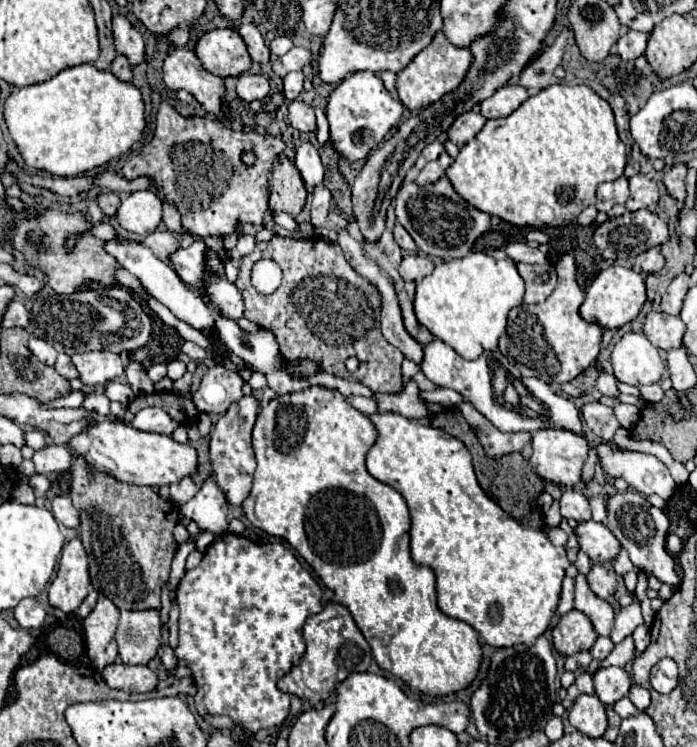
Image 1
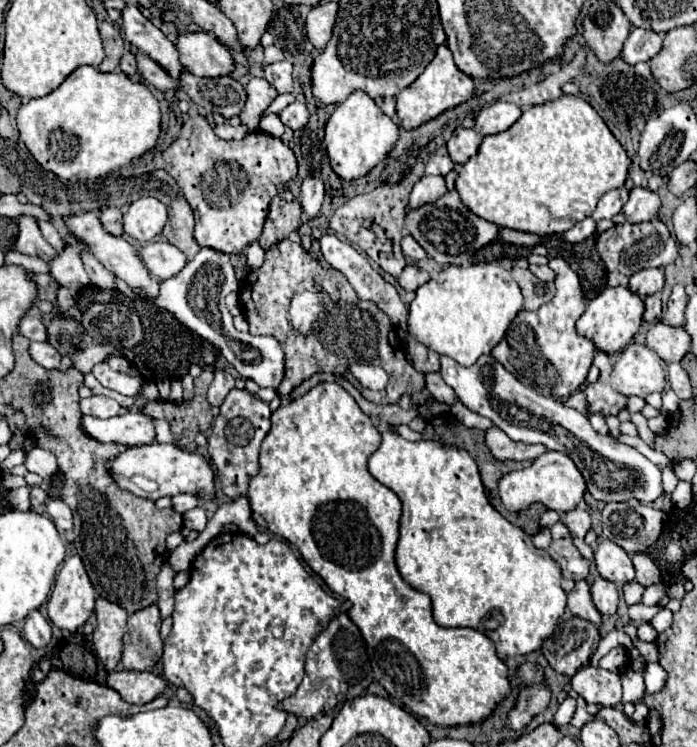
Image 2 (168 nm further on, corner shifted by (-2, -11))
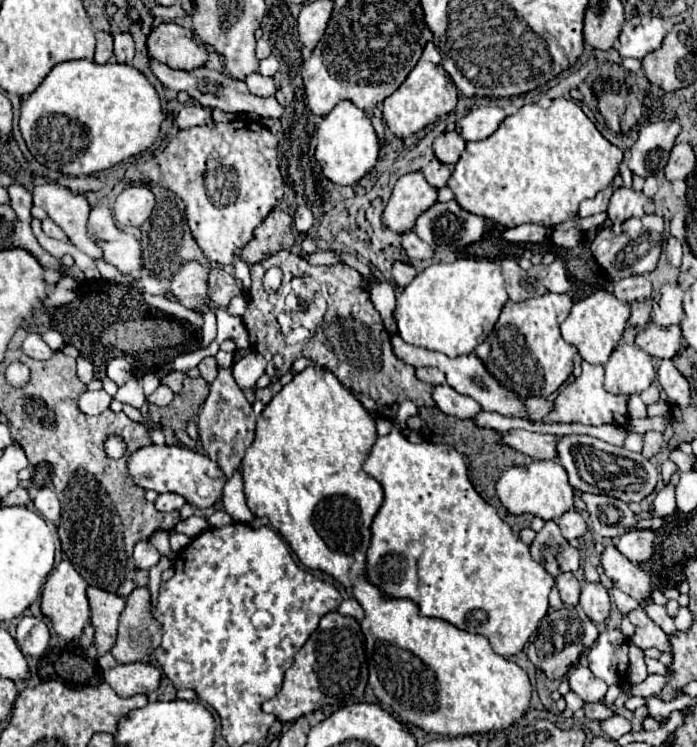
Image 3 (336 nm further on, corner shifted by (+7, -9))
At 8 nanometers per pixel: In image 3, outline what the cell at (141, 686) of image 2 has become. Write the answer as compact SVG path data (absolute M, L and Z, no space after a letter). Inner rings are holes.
M148 663L116 665L104 671L104 681L116 691L118 697L132 697L138 693L152 693L160 683L160 669Z

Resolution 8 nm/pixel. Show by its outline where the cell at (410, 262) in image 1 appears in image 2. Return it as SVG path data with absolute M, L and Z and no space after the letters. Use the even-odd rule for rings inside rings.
M407 265L403 269L403 273L399 275L399 285L405 289L405 291L417 291L417 287L421 287L423 283L427 283L431 277L427 271L415 267L415 265Z

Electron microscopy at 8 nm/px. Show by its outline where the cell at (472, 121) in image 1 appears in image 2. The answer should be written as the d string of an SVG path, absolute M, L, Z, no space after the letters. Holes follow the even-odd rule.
M457 127L451 135L451 139L447 141L447 151L449 151L449 157L463 165L469 157L473 157L479 149L483 141L483 135L479 135L475 129L463 129L463 127Z

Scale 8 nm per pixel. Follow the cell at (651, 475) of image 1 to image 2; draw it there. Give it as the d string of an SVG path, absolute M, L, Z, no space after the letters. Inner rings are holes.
M481 355L475 365L463 367L451 357L441 357L441 375L449 387L455 389L459 401L469 407L471 411L489 417L501 431L505 431L511 439L523 441L523 443L543 443L551 451L565 453L573 459L575 467L581 471L587 491L597 501L629 501L637 499L641 503L653 503L663 495L663 483L661 483L661 471L655 463L651 463L647 457L643 457L637 449L619 443L611 435L599 435L589 419L581 415L579 411L563 405L559 399L543 397L535 389L523 385L517 381L499 361L495 361L491 355ZM509 405L517 405L519 409L527 411L533 417L539 417L545 421L545 427L523 427L513 425L507 419L505 409Z

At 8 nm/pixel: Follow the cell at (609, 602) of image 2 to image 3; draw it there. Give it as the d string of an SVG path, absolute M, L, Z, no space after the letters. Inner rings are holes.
M584 583L580 593L580 607L594 623L602 623L610 613L610 595L600 583Z

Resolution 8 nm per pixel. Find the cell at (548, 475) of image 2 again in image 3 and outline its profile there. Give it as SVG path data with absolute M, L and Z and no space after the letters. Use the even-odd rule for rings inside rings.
M554 459L532 461L530 465L512 467L504 471L500 481L496 483L496 495L512 515L530 513L542 517L544 521L558 519L562 513L574 507L574 489L570 489L566 469L562 469L562 465Z

